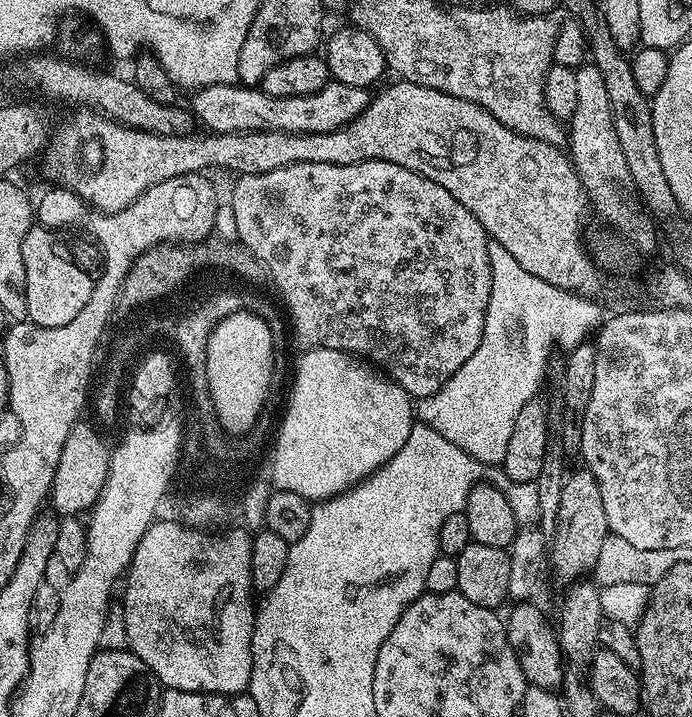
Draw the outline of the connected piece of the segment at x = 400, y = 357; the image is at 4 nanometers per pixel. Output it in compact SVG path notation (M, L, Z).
M367 160L350 166L338 166L337 164L327 164L326 162L298 162L294 166L282 166L278 170L270 170L266 174L242 176L235 182L237 184L232 188L232 224L236 227L237 233L235 232L235 235L241 244L245 244L250 250L254 250L254 254L258 254L258 258L262 258L262 262L268 267L271 283L276 283L277 290L284 295L285 305L283 304L283 307L290 317L291 331L296 331L296 336L304 343L303 347L305 349L333 348L334 350L342 350L343 352L350 352L354 356L359 356L398 381L408 391L409 396L413 398L426 397L438 391L451 378L451 375L474 354L474 350L478 349L478 344L482 342L483 324L486 322L487 303L490 301L491 294L491 262L490 254L488 253L490 237L478 222L478 218L474 218L474 214L470 214L470 210L466 210L466 206L462 206L462 202L458 202L458 198L454 198L454 194L450 194L450 190L438 186L438 182L430 182L430 178L426 178L414 170L406 170L406 166L398 166L394 162L382 162L381 160Z

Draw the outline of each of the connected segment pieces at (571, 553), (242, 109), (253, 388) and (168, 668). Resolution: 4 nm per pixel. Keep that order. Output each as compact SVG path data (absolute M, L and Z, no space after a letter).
M587 470L581 472L569 471L564 478L562 486L561 509L558 510L557 530L550 540L550 572L563 582L575 582L587 577L595 569L598 562L598 553L602 551L602 542L606 542L609 535L606 522L606 510L602 506L602 490L598 488L598 482L594 474Z
M328 83L322 90L309 96L271 96L258 86L215 84L197 88L191 93L190 111L213 134L222 132L329 132L341 128L366 110L370 99L369 89Z
M235 312L222 322L208 335L205 378L209 386L210 398L220 426L231 434L243 434L251 431L265 404L270 400L268 391L272 388L272 350L274 343L271 328L263 316L255 316L249 312Z
M160 518L153 522L146 530L146 534L142 534L132 555L132 563L126 569L126 579L123 581L125 584L122 611L126 622L128 648L138 658L142 658L142 662L146 662L148 669L156 675L156 679L165 689L173 688L183 692L213 692L216 696L234 696L243 693L252 677L252 627L256 621L254 600L252 604L254 593L250 582L252 536L243 527L232 528L229 532L220 532L224 530L201 530L185 526L179 519L176 520Z

